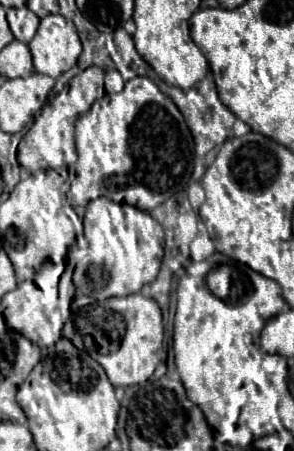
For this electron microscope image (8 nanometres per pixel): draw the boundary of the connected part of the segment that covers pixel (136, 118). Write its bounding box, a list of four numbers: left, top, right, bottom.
[71,77,195,211]

